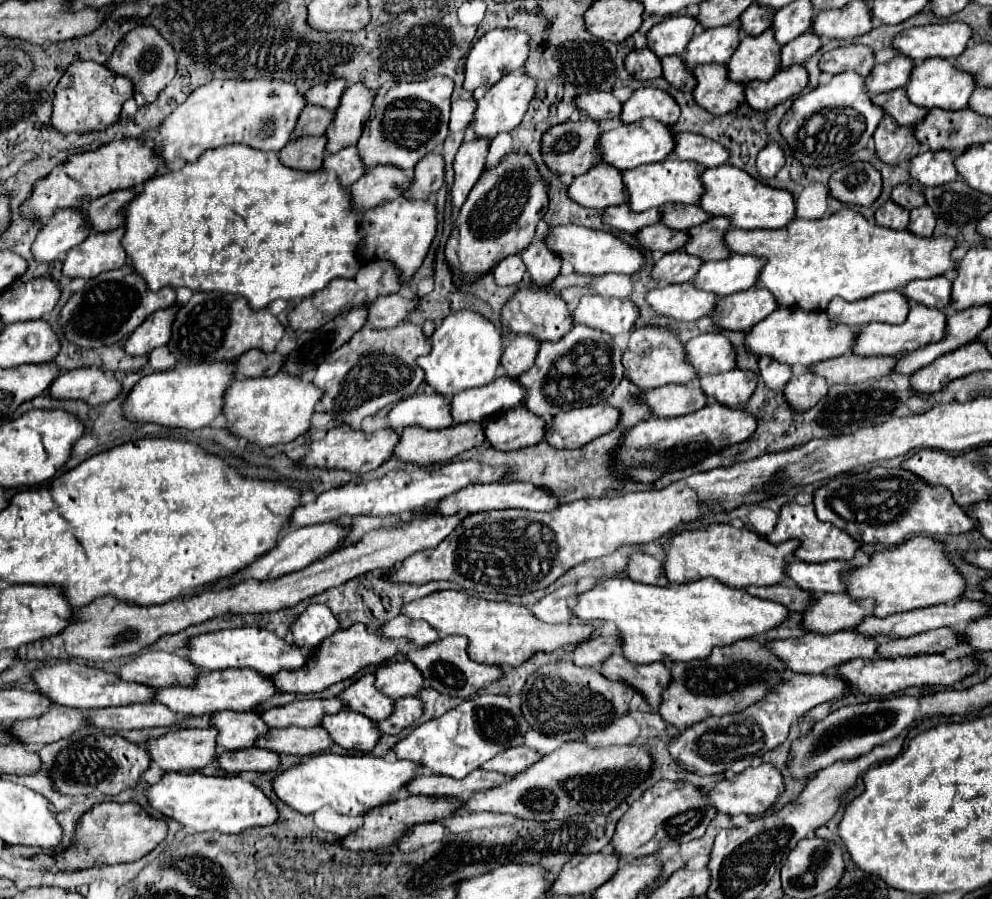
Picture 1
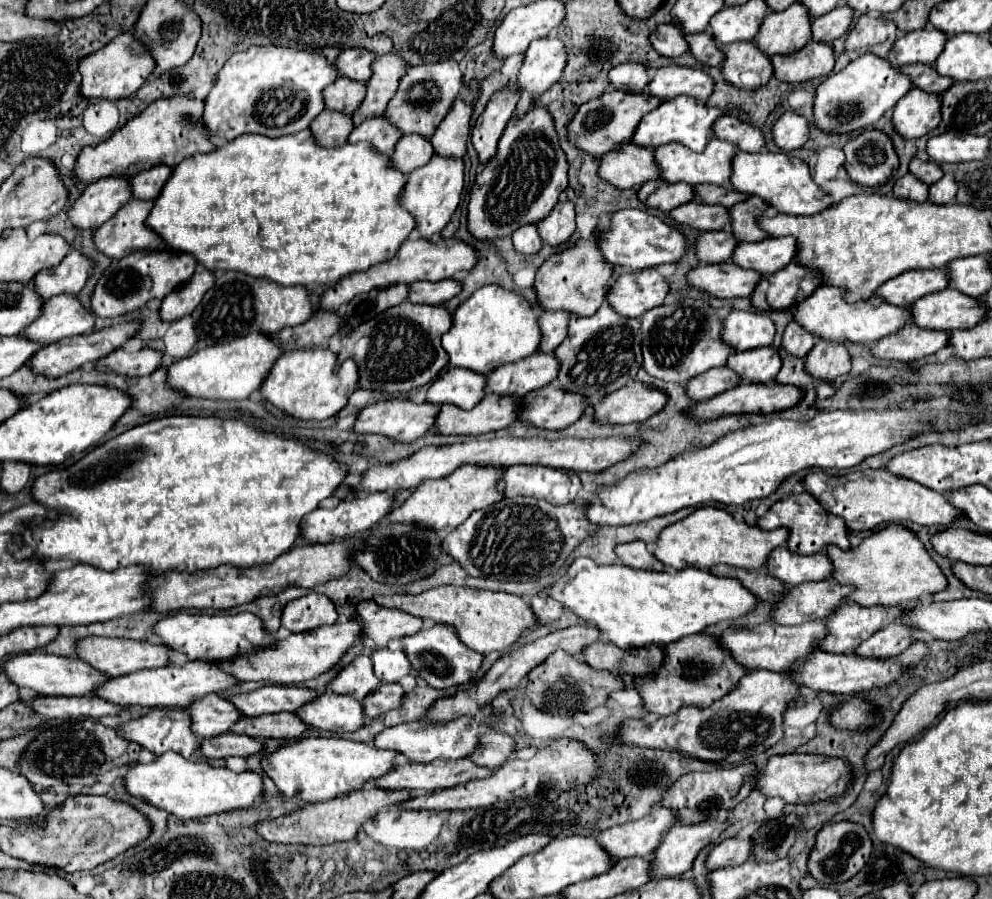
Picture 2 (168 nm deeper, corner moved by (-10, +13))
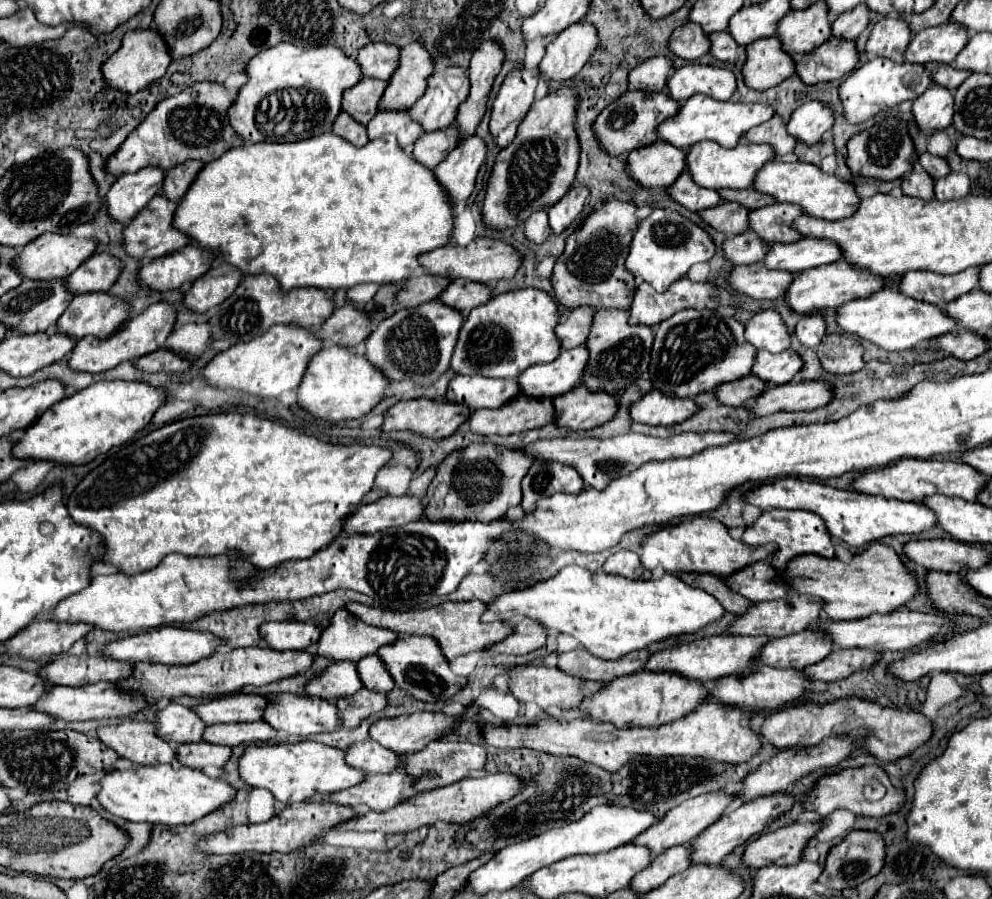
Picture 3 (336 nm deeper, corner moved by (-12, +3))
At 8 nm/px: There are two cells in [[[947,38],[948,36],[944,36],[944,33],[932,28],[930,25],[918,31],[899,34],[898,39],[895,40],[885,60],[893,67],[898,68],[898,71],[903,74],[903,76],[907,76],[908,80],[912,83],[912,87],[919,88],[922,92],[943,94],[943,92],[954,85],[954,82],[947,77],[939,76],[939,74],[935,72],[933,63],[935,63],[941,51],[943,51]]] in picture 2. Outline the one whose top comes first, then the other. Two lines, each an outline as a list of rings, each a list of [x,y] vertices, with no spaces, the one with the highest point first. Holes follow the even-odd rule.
[[[930,25],[918,31],[899,34],[885,60],[896,68],[911,64],[933,66],[943,51],[947,38],[948,36]]]
[[[903,65],[903,67],[898,68],[898,71],[903,76],[908,77],[908,80],[912,83],[912,87],[919,88],[922,92],[943,94],[943,92],[954,85],[952,80],[939,76],[932,65]]]

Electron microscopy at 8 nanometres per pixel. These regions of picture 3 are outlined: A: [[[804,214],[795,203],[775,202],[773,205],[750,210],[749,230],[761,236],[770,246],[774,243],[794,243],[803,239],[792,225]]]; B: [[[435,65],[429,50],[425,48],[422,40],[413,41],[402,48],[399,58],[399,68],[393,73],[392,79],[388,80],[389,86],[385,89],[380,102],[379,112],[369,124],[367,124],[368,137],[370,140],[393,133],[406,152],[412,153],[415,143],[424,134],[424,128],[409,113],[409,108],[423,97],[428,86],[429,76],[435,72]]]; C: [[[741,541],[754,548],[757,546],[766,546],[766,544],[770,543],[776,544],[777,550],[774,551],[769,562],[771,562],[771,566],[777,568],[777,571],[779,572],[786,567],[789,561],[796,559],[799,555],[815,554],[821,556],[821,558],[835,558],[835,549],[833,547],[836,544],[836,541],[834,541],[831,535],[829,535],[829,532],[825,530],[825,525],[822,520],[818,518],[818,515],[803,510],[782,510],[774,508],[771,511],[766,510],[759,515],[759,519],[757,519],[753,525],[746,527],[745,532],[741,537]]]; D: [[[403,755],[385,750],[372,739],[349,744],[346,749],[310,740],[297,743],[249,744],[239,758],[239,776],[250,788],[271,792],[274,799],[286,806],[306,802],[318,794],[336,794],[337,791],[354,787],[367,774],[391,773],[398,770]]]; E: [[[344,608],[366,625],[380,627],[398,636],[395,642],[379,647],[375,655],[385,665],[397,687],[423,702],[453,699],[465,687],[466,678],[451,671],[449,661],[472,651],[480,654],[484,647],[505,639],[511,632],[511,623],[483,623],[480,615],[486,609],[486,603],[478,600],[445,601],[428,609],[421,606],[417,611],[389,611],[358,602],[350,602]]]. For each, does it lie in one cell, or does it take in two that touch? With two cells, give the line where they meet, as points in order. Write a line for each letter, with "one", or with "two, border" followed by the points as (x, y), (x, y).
A: one
B: two, border (408, 109), (388, 109), (379, 112)
C: one
D: two, border (344, 750), (344, 760), (364, 774)
E: two, border (398, 636), (406, 633), (431, 637), (437, 643), (440, 653), (448, 662)

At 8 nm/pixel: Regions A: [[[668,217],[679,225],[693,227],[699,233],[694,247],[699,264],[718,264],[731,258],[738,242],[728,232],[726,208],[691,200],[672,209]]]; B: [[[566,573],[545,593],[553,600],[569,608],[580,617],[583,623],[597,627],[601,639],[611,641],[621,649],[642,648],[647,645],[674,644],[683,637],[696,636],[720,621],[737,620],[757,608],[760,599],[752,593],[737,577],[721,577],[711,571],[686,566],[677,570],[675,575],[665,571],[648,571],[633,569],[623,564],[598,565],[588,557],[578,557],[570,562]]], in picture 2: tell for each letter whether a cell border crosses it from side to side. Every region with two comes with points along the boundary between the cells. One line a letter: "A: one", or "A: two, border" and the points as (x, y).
A: two, border (727, 230), (706, 230), (699, 233)
B: one

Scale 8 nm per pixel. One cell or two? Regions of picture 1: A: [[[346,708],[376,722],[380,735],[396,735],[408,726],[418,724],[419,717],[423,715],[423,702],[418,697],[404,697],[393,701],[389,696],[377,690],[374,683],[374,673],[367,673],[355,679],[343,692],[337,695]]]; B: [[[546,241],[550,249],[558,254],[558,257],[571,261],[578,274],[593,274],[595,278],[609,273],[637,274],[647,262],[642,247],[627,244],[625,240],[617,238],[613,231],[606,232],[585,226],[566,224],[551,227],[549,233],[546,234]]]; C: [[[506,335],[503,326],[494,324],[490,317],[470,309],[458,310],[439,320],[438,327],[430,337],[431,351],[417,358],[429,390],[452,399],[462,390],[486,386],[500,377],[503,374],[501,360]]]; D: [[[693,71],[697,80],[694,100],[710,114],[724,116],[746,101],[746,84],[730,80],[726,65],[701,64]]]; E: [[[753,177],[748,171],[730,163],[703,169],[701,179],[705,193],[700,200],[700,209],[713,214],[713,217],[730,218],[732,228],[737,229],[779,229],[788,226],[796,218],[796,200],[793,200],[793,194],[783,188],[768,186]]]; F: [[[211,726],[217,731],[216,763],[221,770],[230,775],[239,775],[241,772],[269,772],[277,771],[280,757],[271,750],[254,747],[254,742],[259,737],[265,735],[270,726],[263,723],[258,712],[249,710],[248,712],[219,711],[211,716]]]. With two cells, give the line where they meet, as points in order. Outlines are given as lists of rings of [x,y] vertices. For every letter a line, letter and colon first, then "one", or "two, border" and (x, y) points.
A: two, border (394, 701), (392, 712), (387, 717), (379, 719), (376, 723)
B: one
C: one
D: one
E: one
F: two, border (252, 746), (249, 745), (233, 750), (222, 748), (217, 750)

